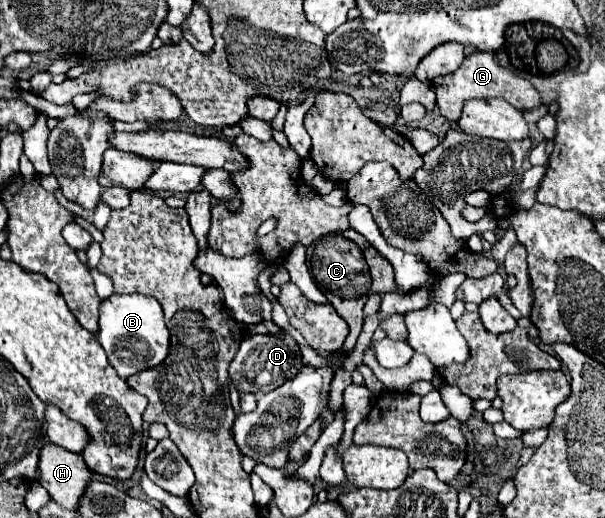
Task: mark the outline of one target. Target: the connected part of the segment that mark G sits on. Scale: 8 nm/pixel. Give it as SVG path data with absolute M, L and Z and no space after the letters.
M473 53L469 55L463 65L447 75L437 77L435 81L431 81L435 95L437 95L437 107L441 111L441 115L453 123L457 123L461 119L461 107L465 101L469 99L491 99L491 97L501 97L507 103L511 103L515 109L519 111L527 111L533 109L537 105L541 105L541 97L539 91L523 77L517 77L513 71L505 69L499 59L495 55L483 55L483 53Z

